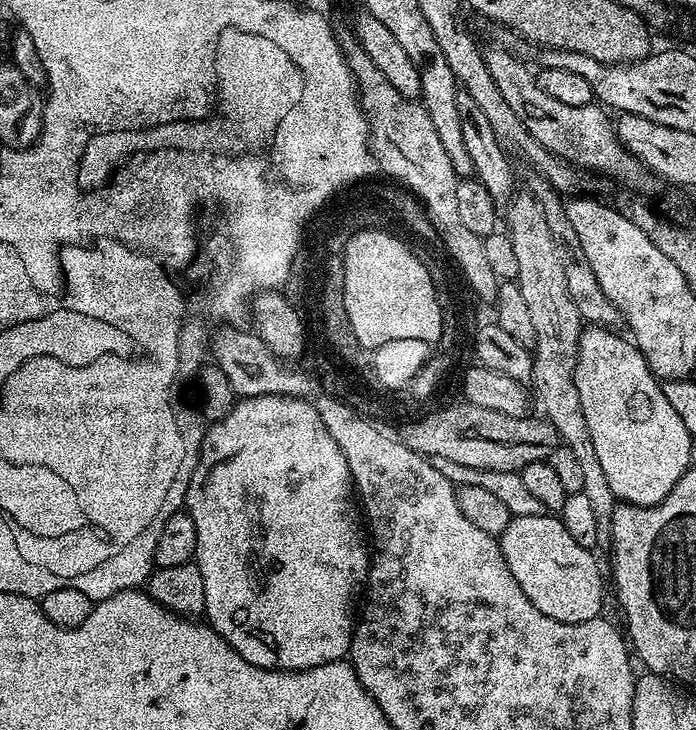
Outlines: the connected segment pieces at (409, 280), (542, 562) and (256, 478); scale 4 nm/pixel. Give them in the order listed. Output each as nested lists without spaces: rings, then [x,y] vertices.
[[[364,232],[348,244],[346,311],[354,338],[367,350],[378,349],[384,340],[396,340],[396,336],[436,340],[436,332],[440,332],[440,312],[436,312],[432,284],[428,284],[424,268],[397,240],[388,240],[380,232]]]
[[[559,515],[513,516],[498,539],[502,558],[506,558],[506,566],[510,566],[510,574],[514,574],[526,598],[530,598],[530,602],[534,602],[542,614],[558,618],[558,622],[581,624],[590,622],[605,611],[606,576],[600,573],[597,553],[574,542]]]
[[[246,396],[237,399],[226,418],[209,423],[201,446],[200,460],[197,462],[193,477],[190,478],[186,511],[198,534],[194,562],[202,570],[202,583],[206,586],[203,615],[212,629],[230,646],[234,646],[234,650],[238,650],[238,654],[242,654],[246,662],[259,668],[301,672],[307,668],[322,666],[326,662],[343,660],[349,655],[354,617],[358,612],[356,595],[359,592],[361,595],[368,578],[370,548],[365,537],[364,540],[360,537],[362,524],[361,521],[360,524],[356,521],[358,508],[354,503],[354,485],[346,454],[342,454],[338,442],[330,438],[330,430],[326,430],[311,399],[299,396]]]

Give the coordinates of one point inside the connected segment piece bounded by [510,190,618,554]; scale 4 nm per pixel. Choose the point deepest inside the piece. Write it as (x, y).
(558, 326)

